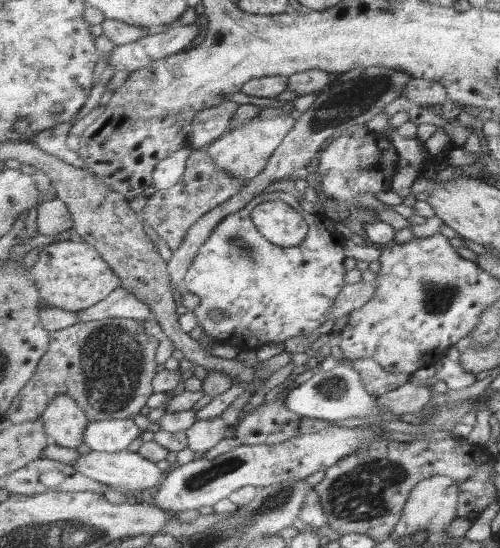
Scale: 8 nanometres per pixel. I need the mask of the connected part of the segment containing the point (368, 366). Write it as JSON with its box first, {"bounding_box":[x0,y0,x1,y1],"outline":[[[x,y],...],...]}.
{"bounding_box":[345,358,412,397],"outline":[[[373,358],[347,359],[345,364],[351,365],[359,371],[365,387],[371,395],[376,397],[389,395],[393,390],[408,384],[409,378],[412,376],[409,373],[391,373]]]}

